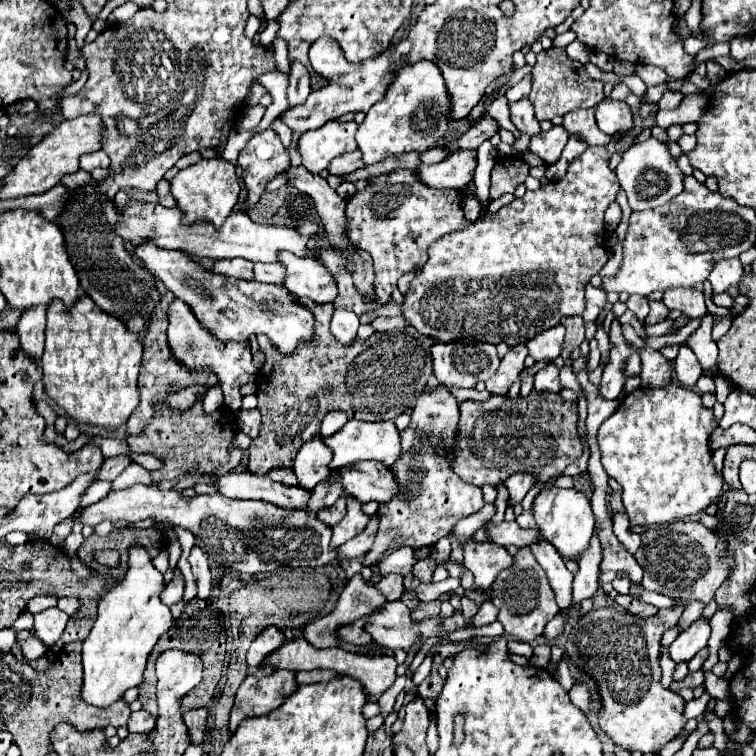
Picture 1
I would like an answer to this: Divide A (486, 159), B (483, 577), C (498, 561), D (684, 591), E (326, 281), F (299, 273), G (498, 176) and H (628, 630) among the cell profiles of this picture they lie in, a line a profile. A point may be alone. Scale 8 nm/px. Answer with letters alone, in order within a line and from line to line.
A
B C
D
E F
G
H

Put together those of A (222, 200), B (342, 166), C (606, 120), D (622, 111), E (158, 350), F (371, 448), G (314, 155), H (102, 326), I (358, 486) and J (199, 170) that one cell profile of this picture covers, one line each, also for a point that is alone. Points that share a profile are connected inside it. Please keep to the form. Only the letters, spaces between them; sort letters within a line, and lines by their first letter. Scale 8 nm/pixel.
A J
B
C D
E
F
G
H
I

